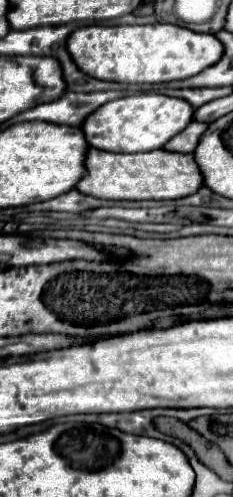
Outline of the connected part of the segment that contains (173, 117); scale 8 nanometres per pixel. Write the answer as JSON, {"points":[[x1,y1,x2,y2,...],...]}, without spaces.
{"points":[[142,93,134,97,122,97,118,101,106,103,96,115,90,115,84,121,84,135,92,147,100,147,104,151,124,151,124,153,144,153,162,149,174,135,184,131,188,123,194,119,194,107,176,97]]}

